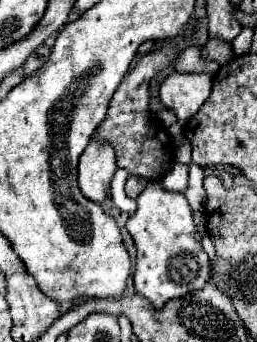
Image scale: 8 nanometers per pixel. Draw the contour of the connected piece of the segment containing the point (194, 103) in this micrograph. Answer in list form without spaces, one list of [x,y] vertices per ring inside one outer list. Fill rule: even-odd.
[[[171,73],[159,89],[159,99],[165,107],[177,113],[181,125],[191,119],[211,93],[211,75],[203,73]]]

